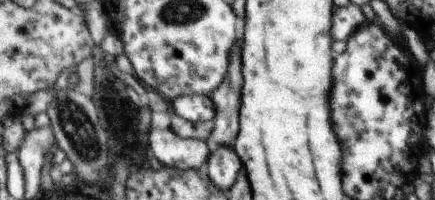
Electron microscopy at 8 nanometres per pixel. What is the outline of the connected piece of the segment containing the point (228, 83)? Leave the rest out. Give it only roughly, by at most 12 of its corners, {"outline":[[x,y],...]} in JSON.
{"outline":[[229,56],[214,104],[209,148],[233,146],[237,134],[241,62]]}

